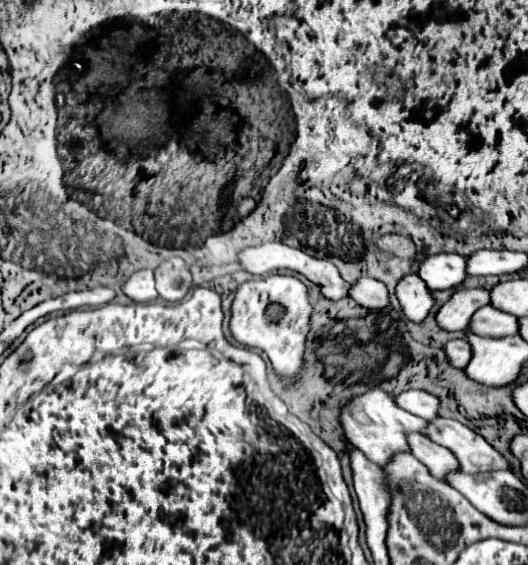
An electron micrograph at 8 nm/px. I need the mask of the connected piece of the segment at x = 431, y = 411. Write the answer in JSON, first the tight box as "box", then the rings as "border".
{"box":[394,390,438,420],"border":[[[406,390],[398,396],[394,396],[394,402],[402,410],[406,410],[414,416],[420,416],[424,420],[432,420],[438,416],[438,398],[424,390]]]}

